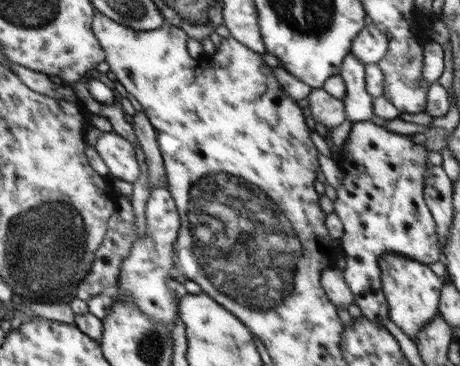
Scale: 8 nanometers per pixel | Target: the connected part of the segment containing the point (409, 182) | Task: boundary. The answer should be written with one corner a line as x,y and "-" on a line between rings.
371,120
352,124
349,136
343,143
342,157
338,162
343,180
336,189
338,196
334,202
334,212
343,224
343,235
339,243
343,249
342,254
346,257
344,280
363,317
371,323
379,323
379,327
385,328
384,323
390,319
390,314
382,291
382,270
378,266
378,259
387,254
399,254
425,265
443,260
436,236
436,223
424,198
428,163
431,164
427,151
423,138
389,131

